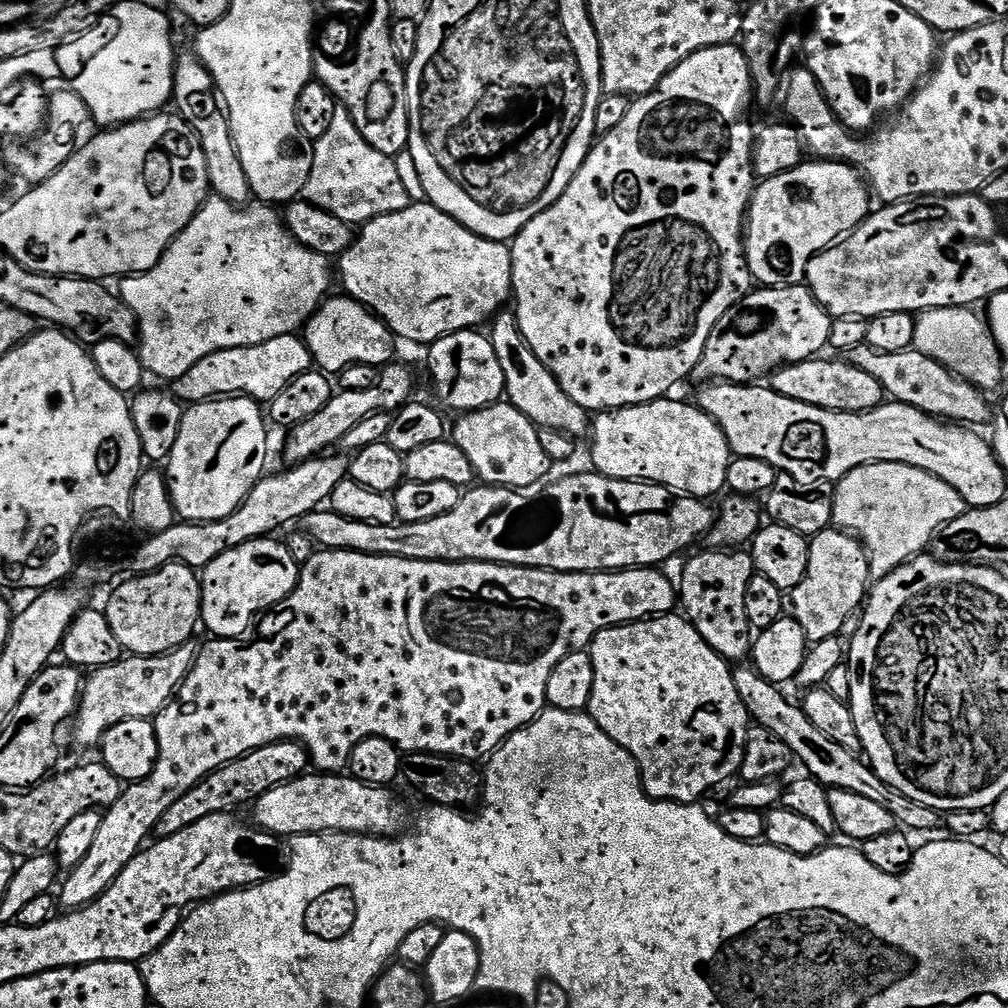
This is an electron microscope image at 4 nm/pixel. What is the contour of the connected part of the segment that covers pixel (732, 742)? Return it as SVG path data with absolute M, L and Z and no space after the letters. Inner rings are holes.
M669 614L607 628L592 638L590 655L594 662L594 690L587 715L638 762L644 792L651 800L696 804L711 788L739 773L748 745L747 708L738 698L729 661L708 645L687 618Z

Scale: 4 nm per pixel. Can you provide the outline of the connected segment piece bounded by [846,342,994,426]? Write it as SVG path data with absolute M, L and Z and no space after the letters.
M867 342L854 346L846 353L850 366L866 370L874 382L884 387L885 393L895 403L914 406L927 416L934 416L945 422L955 422L961 426L980 426L993 419L994 408L988 405L989 397L975 388L969 380L956 376L944 368L934 358L922 354L917 348L898 350L898 354L886 354L886 350L874 350Z

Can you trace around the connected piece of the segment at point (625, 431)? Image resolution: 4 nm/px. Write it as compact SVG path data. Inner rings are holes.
M672 399L595 413L590 424L591 467L601 476L661 484L681 496L712 498L708 496L723 493L728 483L728 467L734 458L726 434L695 403L683 404Z

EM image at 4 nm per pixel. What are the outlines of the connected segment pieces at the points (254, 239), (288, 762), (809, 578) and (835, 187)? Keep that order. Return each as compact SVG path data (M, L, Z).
M219 198L205 200L204 205L198 210L198 214L194 214L190 226L186 226L186 230L182 230L176 235L174 242L170 242L170 246L153 268L123 277L119 281L118 295L126 302L126 306L130 306L130 310L136 316L138 351L140 361L144 363L145 373L152 375L153 372L160 380L174 382L178 378L182 378L182 374L186 374L186 370L190 370L190 366L194 366L196 362L202 362L202 358L206 358L206 354L218 354L218 350L234 350L242 346L262 346L262 342L270 342L270 338L282 338L299 333L329 295L328 287L331 286L332 280L334 284L334 268L333 265L331 268L328 264L331 264L329 257L302 246L288 233L288 227L284 225L281 213L275 207L263 202L237 206Z
M279 740L276 744L267 744L218 770L214 770L205 780L199 780L194 787L186 790L162 818L158 818L155 835L163 838L178 834L178 830L186 830L186 826L194 826L194 822L202 822L202 818L210 818L210 814L219 812L235 813L235 808L243 804L251 805L262 794L282 786L286 782L305 775L310 768L310 757L304 745L295 740Z
M835 526L811 537L808 549L810 566L806 568L806 578L790 593L790 616L802 626L808 641L817 644L831 636L840 636L848 619L861 611L870 592L870 573L863 543Z
M812 158L805 163L799 164L798 167L794 170L790 170L786 174L778 174L769 180L760 180L759 183L755 185L752 193L752 201L748 203L748 214L744 226L744 257L748 263L748 269L750 270L753 281L755 281L757 285L766 288L789 288L795 284L804 284L808 264L811 260L813 260L818 253L825 252L827 248L831 248L832 245L837 243L845 234L853 232L856 227L869 216L870 207L868 208L868 200L870 201L870 189L864 177L861 176L851 164L839 164L837 160Z

